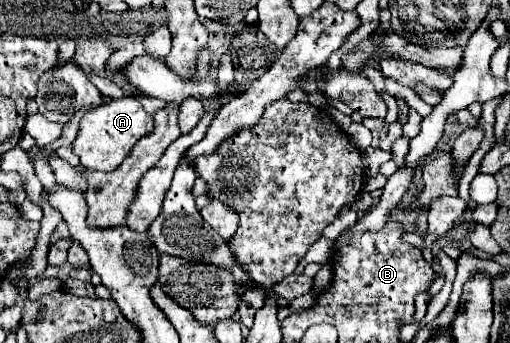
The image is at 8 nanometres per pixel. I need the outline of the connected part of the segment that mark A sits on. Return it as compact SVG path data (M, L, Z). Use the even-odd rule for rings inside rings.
M121 97L89 109L79 127L79 135L73 143L75 155L79 155L81 165L95 171L115 171L125 157L131 153L133 145L147 133L153 131L153 117L143 109L135 97Z

